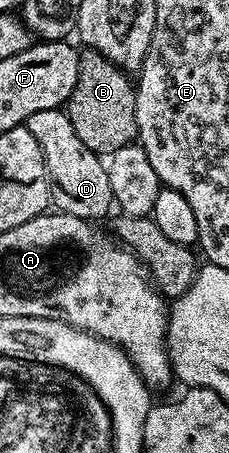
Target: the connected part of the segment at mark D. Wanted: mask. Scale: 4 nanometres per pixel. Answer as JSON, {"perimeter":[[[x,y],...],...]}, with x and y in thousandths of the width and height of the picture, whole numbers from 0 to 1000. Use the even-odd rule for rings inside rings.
{"perimeter":[[[279,241],[144,247],[109,276],[127,291],[144,291],[162,318],[188,331],[205,377],[240,417],[240,446],[279,470],[428,490],[467,479],[485,464],[498,466],[502,428],[463,364],[445,347],[354,309],[306,254]]]}

